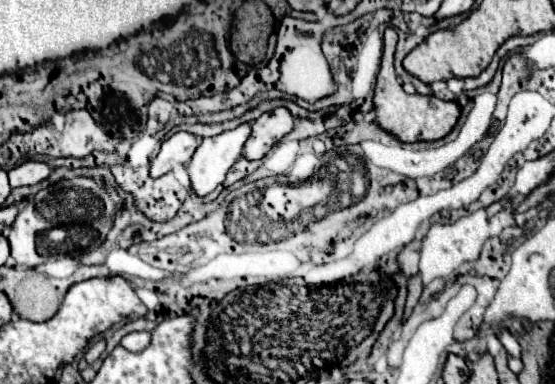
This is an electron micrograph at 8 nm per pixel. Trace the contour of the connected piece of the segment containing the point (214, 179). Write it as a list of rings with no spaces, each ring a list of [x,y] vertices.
[[[239,125],[233,131],[207,137],[197,145],[191,161],[187,163],[189,187],[197,197],[209,195],[225,181],[227,171],[241,157],[241,149],[249,133],[251,125]]]

